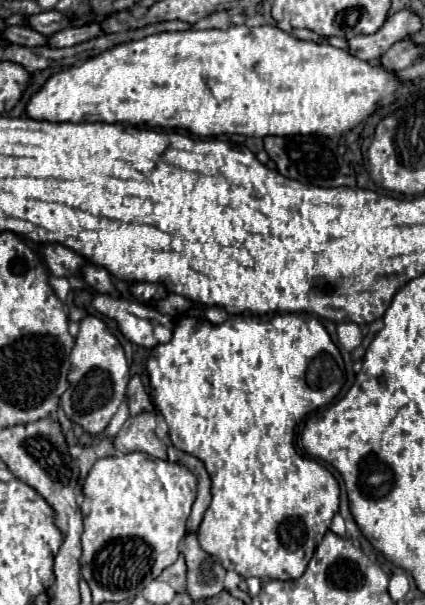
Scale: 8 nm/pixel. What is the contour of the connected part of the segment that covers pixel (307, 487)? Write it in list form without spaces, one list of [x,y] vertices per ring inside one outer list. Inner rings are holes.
[[[284,313],[284,315],[274,315],[268,319],[266,317],[260,319],[254,315],[236,315],[220,325],[214,325],[208,319],[196,319],[196,317],[182,315],[176,323],[172,339],[164,345],[156,345],[150,351],[146,369],[150,375],[150,399],[152,399],[154,407],[164,415],[164,419],[170,427],[172,445],[180,451],[200,457],[200,461],[204,461],[208,475],[212,479],[212,503],[206,509],[204,519],[198,527],[200,547],[208,555],[216,557],[224,565],[224,569],[232,569],[232,571],[240,573],[242,577],[298,579],[306,571],[308,561],[312,559],[316,545],[322,541],[324,533],[328,531],[332,517],[336,515],[338,503],[340,503],[340,499],[338,499],[340,487],[338,487],[338,481],[334,479],[334,475],[326,467],[318,465],[314,459],[304,459],[294,449],[294,427],[314,409],[328,405],[340,393],[340,387],[344,385],[344,361],[342,361],[338,347],[330,339],[326,327],[320,323],[320,319],[316,315],[310,315],[310,313]]]

